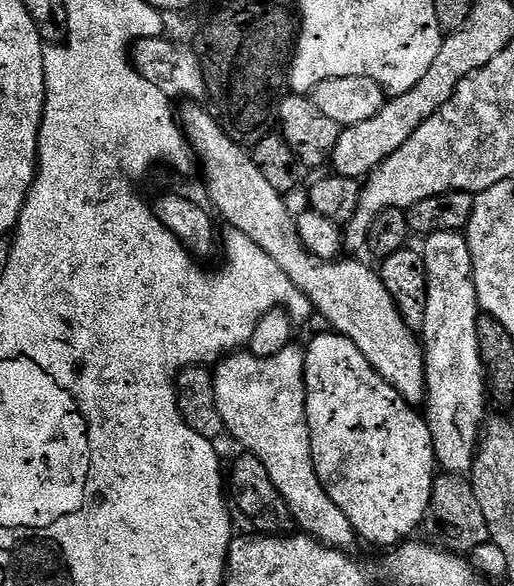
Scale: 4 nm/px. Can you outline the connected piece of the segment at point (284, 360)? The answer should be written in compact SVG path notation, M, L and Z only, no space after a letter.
M289 345L281 352L274 353L268 359L260 359L256 355L241 349L224 356L215 364L212 376L216 408L224 422L224 430L233 435L241 443L243 450L252 454L266 467L270 480L277 486L278 492L285 498L286 505L292 514L295 526L305 535L320 540L327 547L352 549L358 543L356 530L350 525L346 513L330 501L324 492L322 481L316 472L312 456L310 429L306 417L306 385L304 384L304 351Z

